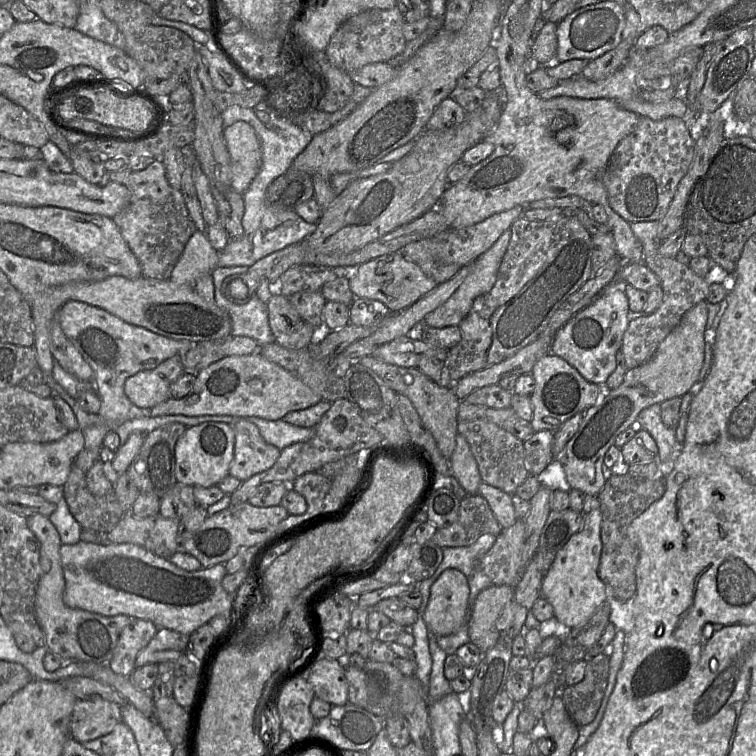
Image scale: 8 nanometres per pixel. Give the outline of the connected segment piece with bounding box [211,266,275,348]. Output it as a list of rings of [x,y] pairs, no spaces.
[[[246,266],[216,267],[212,272],[214,299],[216,305],[228,313],[231,319],[231,335],[253,338],[260,346],[275,343],[268,321],[267,303],[253,295],[246,303],[235,304],[221,292],[224,279],[231,275],[242,274]]]

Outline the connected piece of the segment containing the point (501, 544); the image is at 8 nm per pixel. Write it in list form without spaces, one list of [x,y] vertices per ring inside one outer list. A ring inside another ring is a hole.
[[[518,519],[512,526],[503,528],[497,535],[493,546],[480,561],[480,569],[491,580],[493,585],[515,587],[522,577],[522,553],[525,542],[525,522]]]

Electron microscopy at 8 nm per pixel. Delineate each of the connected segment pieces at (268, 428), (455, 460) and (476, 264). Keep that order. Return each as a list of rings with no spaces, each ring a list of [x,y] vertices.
[[[248,417],[255,424],[263,439],[280,451],[297,443],[310,440],[315,433],[314,428],[299,427],[285,422],[283,419],[270,421],[259,417]]]
[[[459,433],[449,461],[452,476],[457,479],[468,495],[478,495],[478,487],[482,482],[478,465],[467,440]]]
[[[508,229],[487,251],[472,262],[472,270],[459,288],[448,298],[446,302],[430,312],[424,318],[422,323],[434,328],[459,326],[461,321],[471,310],[474,300],[493,288],[497,280],[499,267],[508,248],[510,238],[511,231]]]

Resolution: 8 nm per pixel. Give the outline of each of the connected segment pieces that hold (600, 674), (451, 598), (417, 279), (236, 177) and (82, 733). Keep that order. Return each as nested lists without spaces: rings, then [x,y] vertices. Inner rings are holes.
[[[603,652],[592,659],[586,659],[585,675],[579,683],[561,689],[561,698],[563,699],[566,710],[577,726],[585,726],[595,718],[604,696],[608,675],[608,652]]]
[[[448,568],[433,583],[424,621],[435,636],[447,636],[469,621],[469,584],[458,569]]]
[[[395,252],[357,266],[349,275],[349,285],[355,298],[378,300],[385,304],[392,313],[413,305],[438,284],[428,277],[416,263],[404,258],[400,252]]]
[[[238,121],[224,128],[223,137],[230,156],[231,185],[243,195],[261,166],[262,150],[258,136],[252,126]]]
[[[77,699],[69,724],[70,738],[84,743],[111,733],[122,722],[121,707],[103,699]]]

